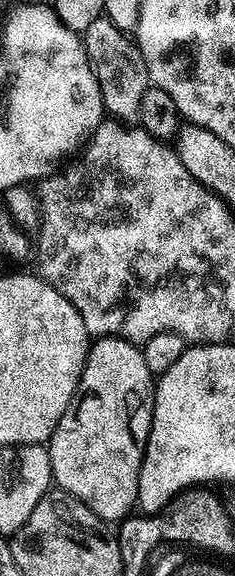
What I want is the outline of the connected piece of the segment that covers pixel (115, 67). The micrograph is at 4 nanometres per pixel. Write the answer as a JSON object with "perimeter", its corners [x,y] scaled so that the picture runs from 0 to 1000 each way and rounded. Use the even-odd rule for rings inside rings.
{"perimeter":[[[426,30],[370,54],[349,56],[345,66],[370,87],[370,104],[430,155],[443,194],[523,217],[570,215],[591,203],[600,172],[617,168],[634,149],[626,115],[587,80],[545,56],[498,50],[498,43],[447,30]]]}

